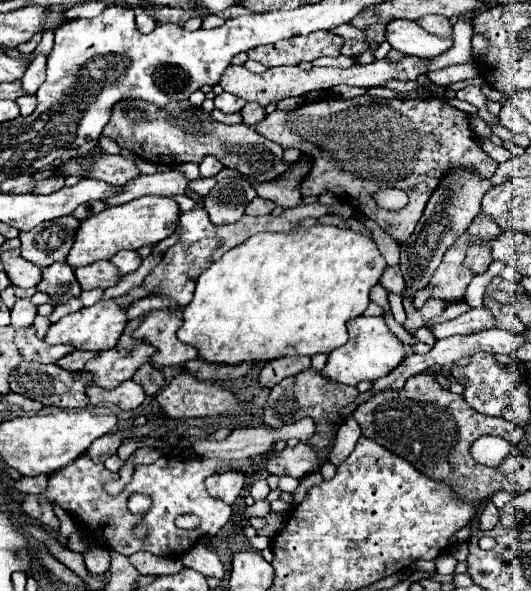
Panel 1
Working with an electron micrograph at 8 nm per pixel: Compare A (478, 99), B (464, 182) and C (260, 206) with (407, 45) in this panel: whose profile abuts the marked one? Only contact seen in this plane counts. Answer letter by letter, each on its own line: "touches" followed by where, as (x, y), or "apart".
A: apart
B: apart
C: apart

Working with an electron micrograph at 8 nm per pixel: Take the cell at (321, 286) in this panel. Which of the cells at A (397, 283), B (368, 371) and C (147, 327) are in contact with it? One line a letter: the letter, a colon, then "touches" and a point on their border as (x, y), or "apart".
A: touches (382, 273)
B: touches (348, 333)
C: touches (181, 340)

